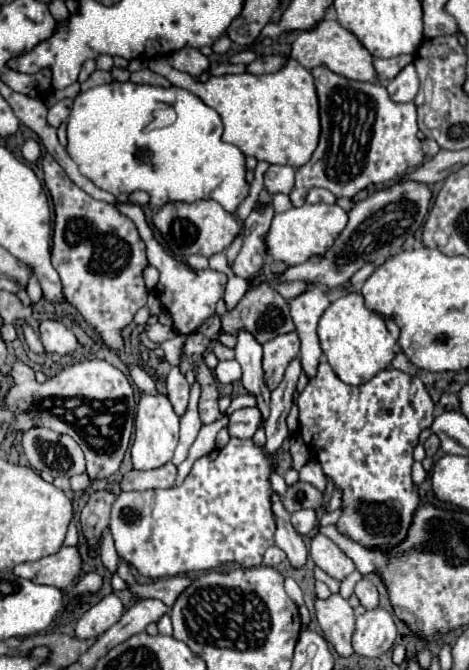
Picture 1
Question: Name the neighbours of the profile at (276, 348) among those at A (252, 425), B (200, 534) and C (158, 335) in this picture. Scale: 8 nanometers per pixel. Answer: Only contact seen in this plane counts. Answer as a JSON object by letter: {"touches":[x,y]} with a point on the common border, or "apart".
{"A":"apart","B":{"touches":[284,373]},"C":"apart"}

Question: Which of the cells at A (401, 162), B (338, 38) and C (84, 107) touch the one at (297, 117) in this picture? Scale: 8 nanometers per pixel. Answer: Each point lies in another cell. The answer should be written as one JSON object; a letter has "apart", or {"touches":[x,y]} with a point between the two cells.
{"A":{"touches":[319,120]},"B":{"touches":[300,63]},"C":{"touches":[217,113]}}

